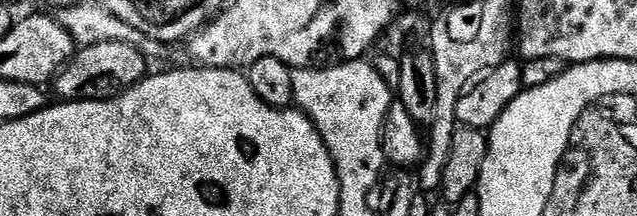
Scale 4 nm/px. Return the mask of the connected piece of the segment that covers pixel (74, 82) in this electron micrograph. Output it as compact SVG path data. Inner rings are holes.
M125 42L101 43L87 46L74 56L73 60L60 70L56 78L57 93L66 101L109 101L123 90L130 89L145 80L146 67L143 55Z

